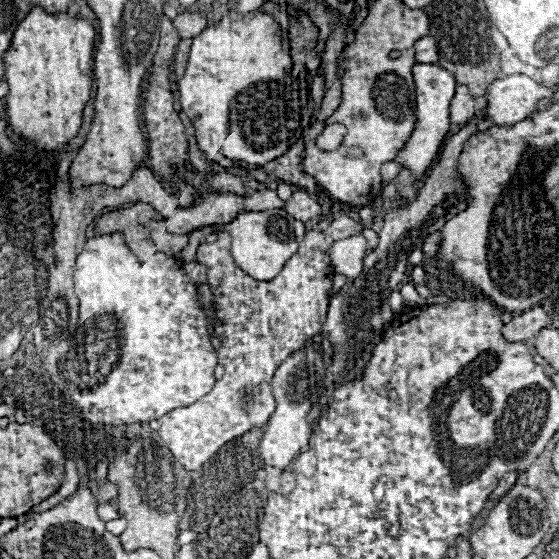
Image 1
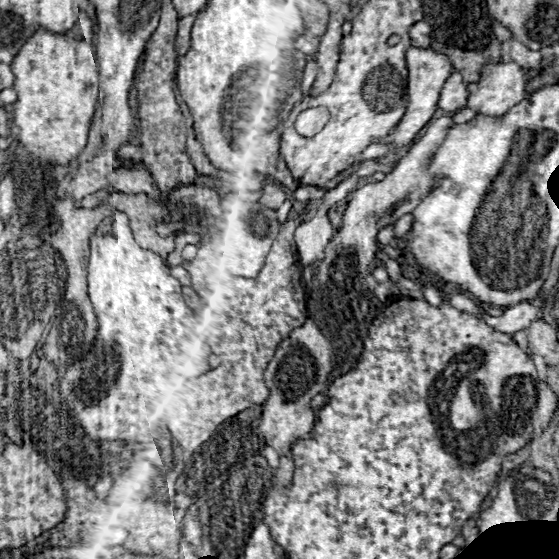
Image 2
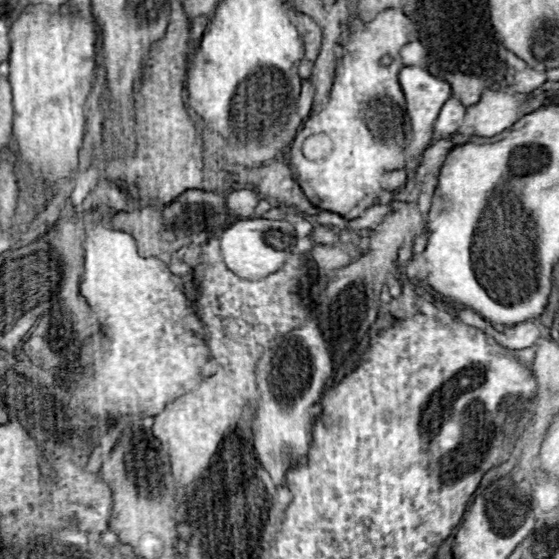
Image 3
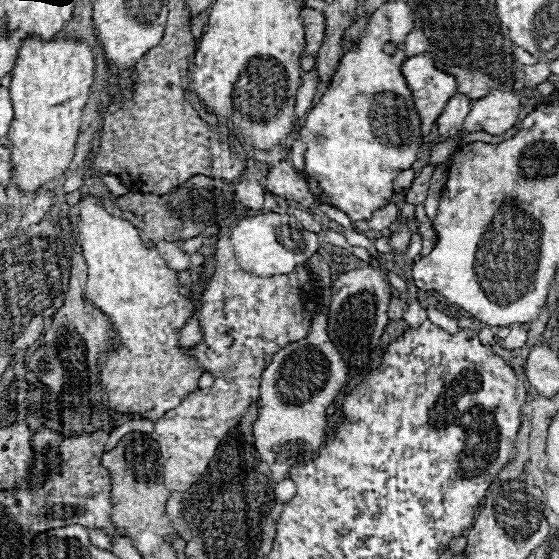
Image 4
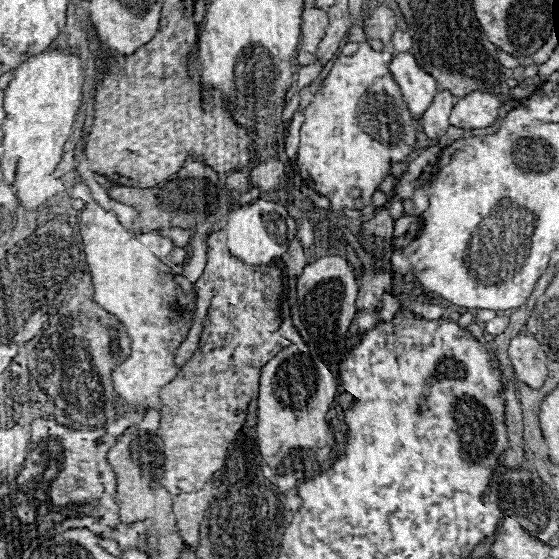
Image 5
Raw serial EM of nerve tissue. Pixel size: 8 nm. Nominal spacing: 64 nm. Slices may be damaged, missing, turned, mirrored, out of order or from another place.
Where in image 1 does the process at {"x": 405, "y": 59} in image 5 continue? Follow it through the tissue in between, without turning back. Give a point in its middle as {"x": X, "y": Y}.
{"x": 435, "y": 86}

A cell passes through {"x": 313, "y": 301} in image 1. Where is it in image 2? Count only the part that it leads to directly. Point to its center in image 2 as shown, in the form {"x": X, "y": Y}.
{"x": 246, "y": 317}

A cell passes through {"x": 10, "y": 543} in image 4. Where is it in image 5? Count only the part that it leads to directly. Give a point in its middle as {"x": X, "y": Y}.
{"x": 65, "y": 486}

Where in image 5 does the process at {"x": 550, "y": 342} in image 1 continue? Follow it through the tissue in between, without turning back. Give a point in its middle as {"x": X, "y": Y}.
{"x": 528, "y": 360}

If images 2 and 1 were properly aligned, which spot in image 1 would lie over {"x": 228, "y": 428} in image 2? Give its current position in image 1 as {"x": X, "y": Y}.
{"x": 227, "y": 449}

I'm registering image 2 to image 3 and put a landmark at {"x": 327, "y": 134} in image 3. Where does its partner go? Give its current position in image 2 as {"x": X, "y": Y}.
{"x": 324, "y": 108}

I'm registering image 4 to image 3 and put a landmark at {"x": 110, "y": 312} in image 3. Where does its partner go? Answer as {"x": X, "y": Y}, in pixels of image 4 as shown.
{"x": 116, "y": 318}

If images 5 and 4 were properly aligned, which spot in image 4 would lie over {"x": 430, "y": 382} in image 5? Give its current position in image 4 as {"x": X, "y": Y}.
{"x": 451, "y": 393}

